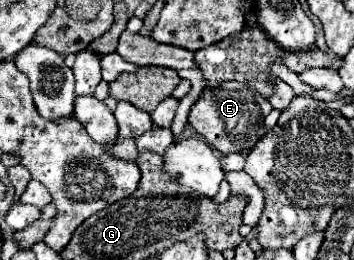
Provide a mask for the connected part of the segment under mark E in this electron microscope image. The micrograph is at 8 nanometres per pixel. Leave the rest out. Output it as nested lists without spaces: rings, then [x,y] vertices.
[[[228,82],[216,90],[204,90],[190,110],[190,126],[218,152],[238,154],[246,148],[252,148],[264,136],[264,118],[270,114],[272,106],[262,98],[254,88]]]

